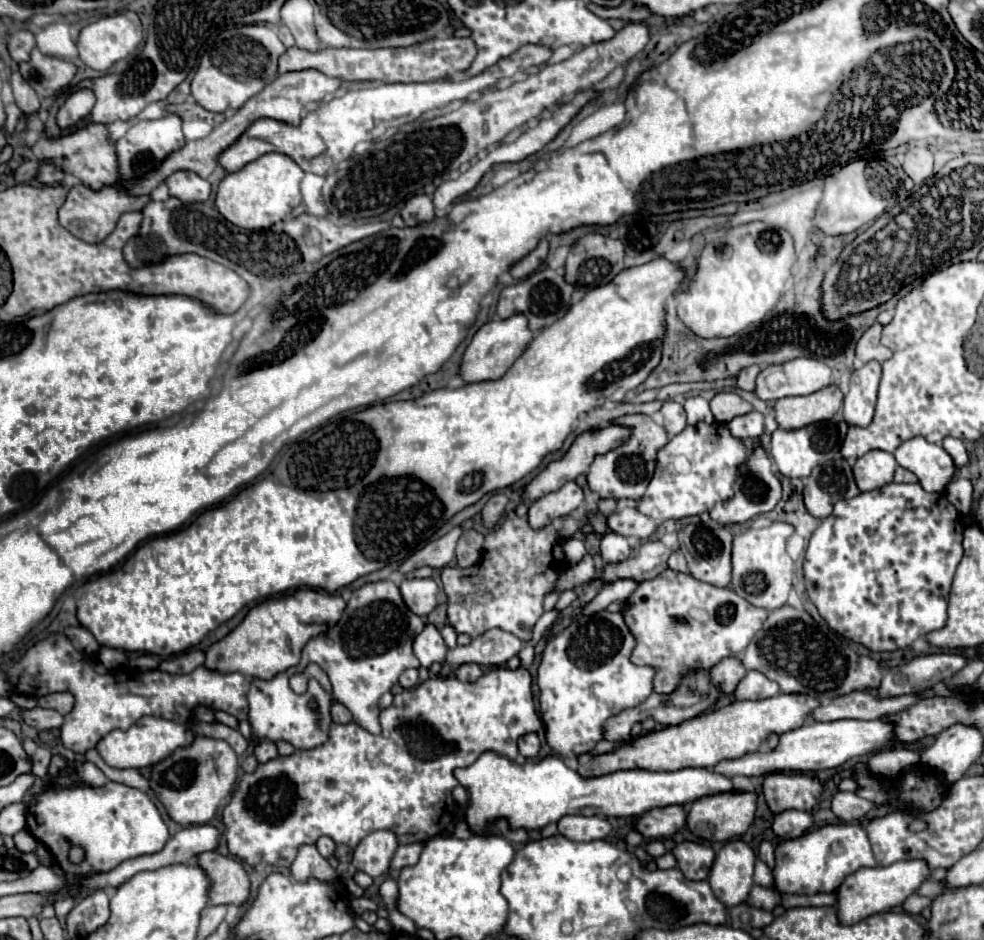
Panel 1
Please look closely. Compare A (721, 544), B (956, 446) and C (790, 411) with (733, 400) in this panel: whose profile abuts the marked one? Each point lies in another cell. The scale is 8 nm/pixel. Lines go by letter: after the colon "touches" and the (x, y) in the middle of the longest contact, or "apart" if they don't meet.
A: apart
B: apart
C: apart

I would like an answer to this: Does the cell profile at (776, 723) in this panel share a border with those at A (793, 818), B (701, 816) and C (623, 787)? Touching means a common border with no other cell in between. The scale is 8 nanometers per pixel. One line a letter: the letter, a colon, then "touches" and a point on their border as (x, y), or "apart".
A: apart
B: apart
C: touches (641, 769)

